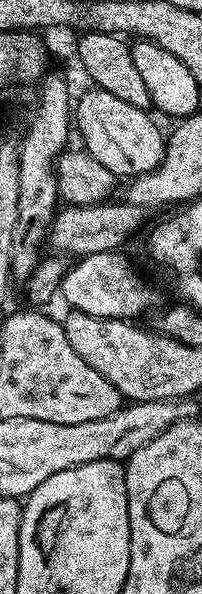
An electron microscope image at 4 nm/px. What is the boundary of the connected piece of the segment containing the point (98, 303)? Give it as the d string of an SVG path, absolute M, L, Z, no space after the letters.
M118 252L89 254L67 269L60 285L60 298L70 305L71 311L79 310L97 318L134 320L153 304L153 288L130 267L129 260L120 255Z

